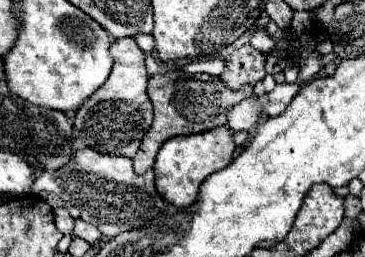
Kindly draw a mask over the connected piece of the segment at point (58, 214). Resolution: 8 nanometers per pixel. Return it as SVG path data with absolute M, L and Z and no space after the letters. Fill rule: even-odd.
M60 207L60 209L54 211L54 221L56 221L56 227L58 227L64 235L68 235L68 233L74 229L74 217L68 213L66 207Z

